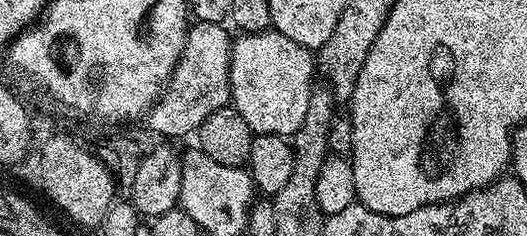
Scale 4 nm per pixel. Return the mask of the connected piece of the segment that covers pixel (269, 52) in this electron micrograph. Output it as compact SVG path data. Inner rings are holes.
M274 28L265 29L260 34L240 33L238 37L231 44L230 105L241 112L254 135L293 136L297 128L301 128L301 120L305 120L309 108L313 89L311 77L317 74L316 55Z

